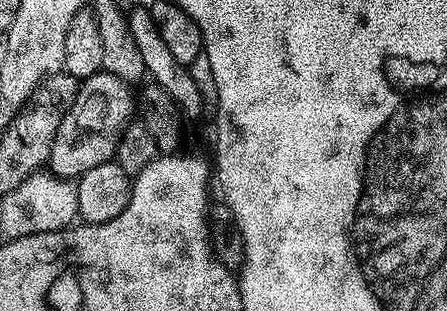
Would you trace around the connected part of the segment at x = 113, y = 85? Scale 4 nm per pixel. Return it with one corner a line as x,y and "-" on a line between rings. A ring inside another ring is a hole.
104,71
80,82
75,103
66,109
53,140
47,162
52,172
76,179
91,171
91,167
114,160
117,145
131,124
129,116
135,113
135,93
129,89
132,89
130,82

